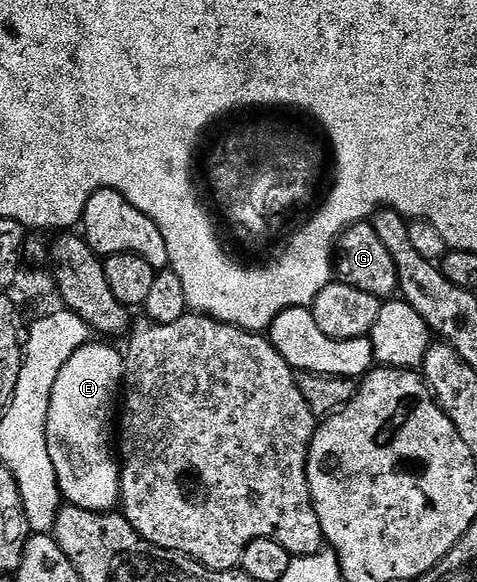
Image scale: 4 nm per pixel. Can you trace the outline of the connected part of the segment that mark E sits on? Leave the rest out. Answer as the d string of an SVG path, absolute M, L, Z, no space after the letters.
M101 340L76 350L63 364L63 372L51 388L45 435L62 499L84 510L109 512L121 500L121 467L115 457L115 430L109 425L115 422L113 393L118 393L125 381L125 359L122 351L113 347L116 345L97 341Z

